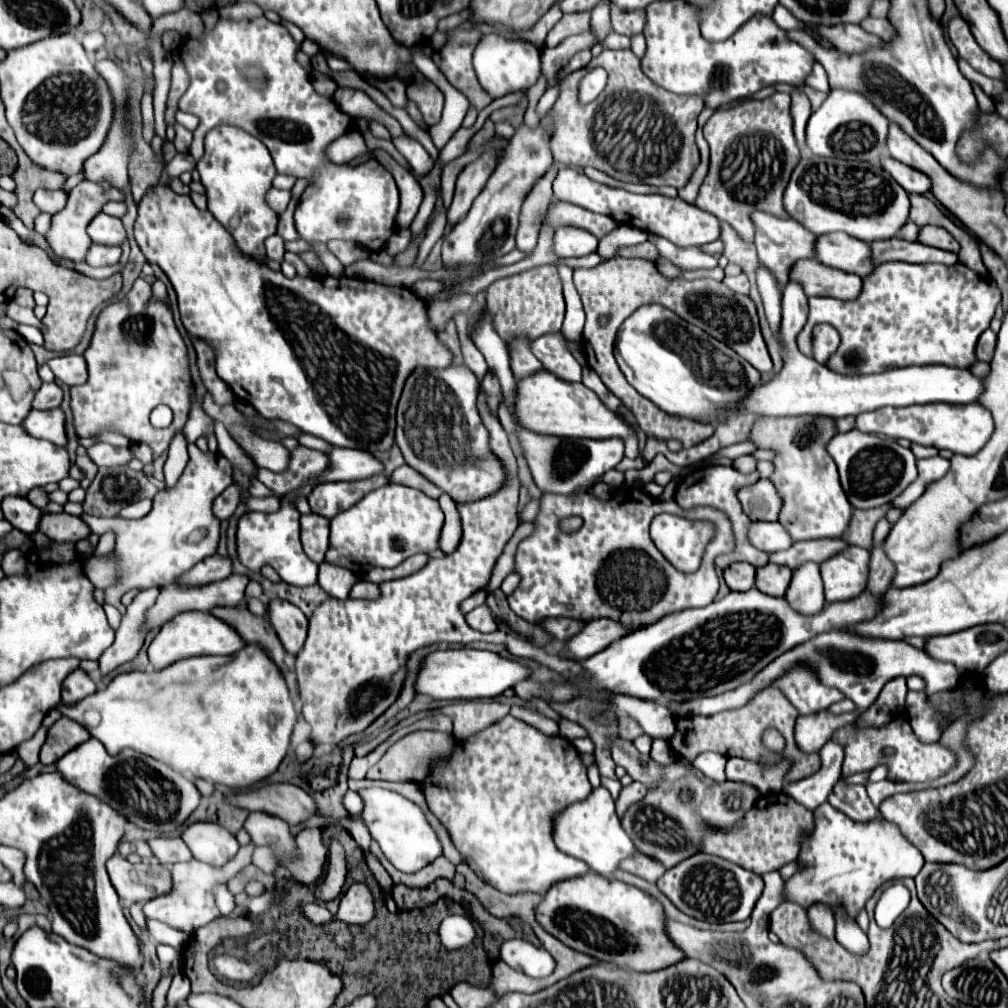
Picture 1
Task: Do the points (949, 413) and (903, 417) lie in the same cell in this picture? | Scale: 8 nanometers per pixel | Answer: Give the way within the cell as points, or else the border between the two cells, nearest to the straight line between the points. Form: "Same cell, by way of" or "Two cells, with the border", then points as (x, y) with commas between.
Same cell, by way of (905, 413)

